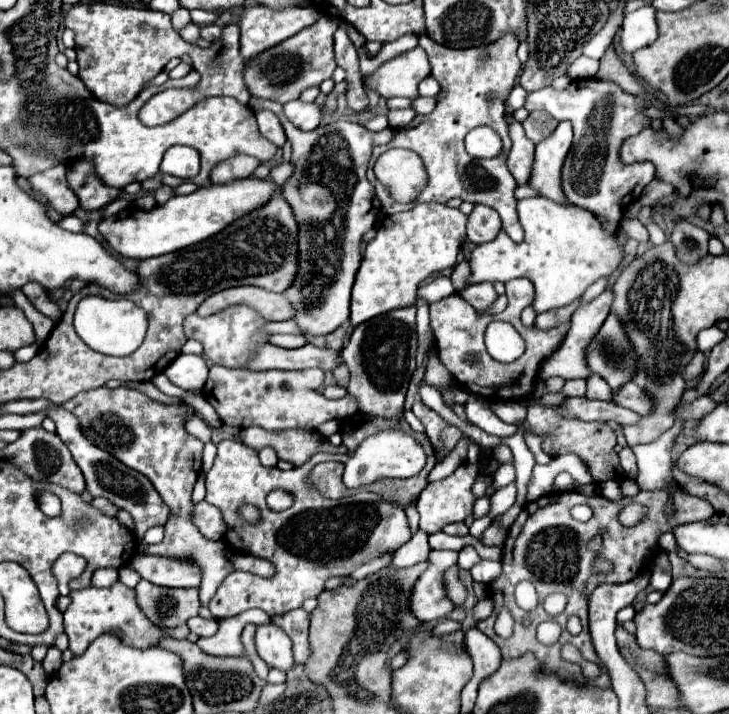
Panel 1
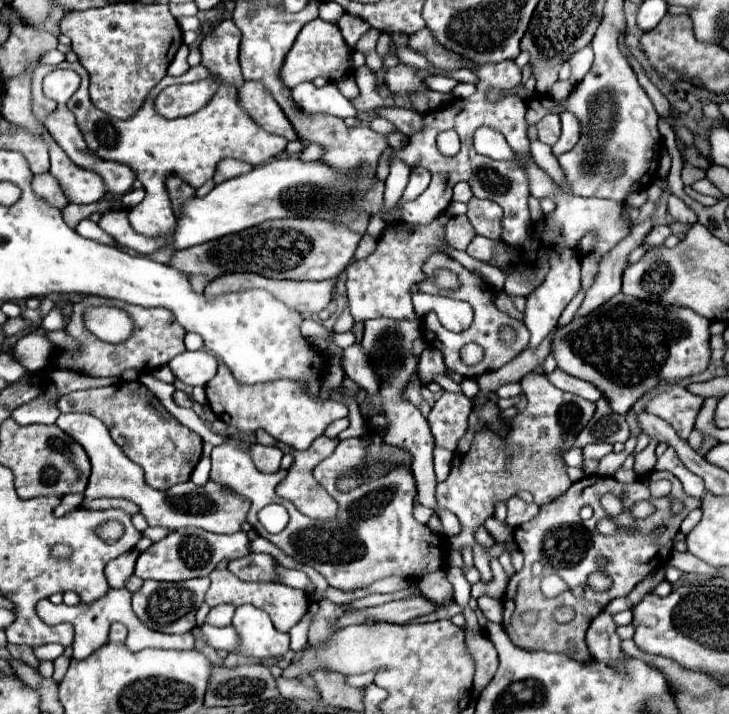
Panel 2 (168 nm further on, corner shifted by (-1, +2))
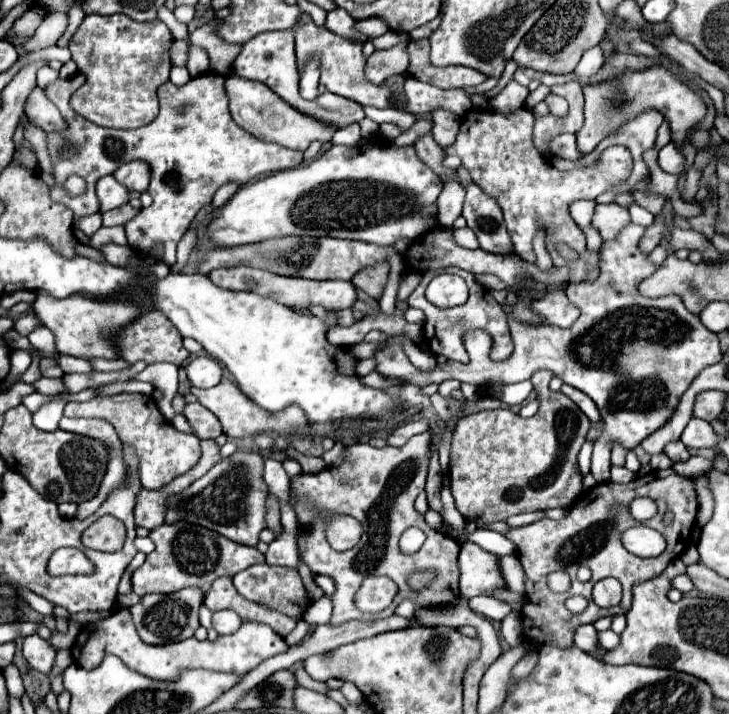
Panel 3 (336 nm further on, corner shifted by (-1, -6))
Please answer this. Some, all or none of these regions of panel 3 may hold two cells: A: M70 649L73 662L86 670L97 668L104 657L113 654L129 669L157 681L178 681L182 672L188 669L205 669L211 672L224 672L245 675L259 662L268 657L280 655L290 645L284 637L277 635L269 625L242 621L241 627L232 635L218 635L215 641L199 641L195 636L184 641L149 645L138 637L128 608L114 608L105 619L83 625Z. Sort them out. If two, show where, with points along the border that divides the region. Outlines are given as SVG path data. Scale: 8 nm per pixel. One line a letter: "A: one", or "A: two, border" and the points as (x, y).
A: one

